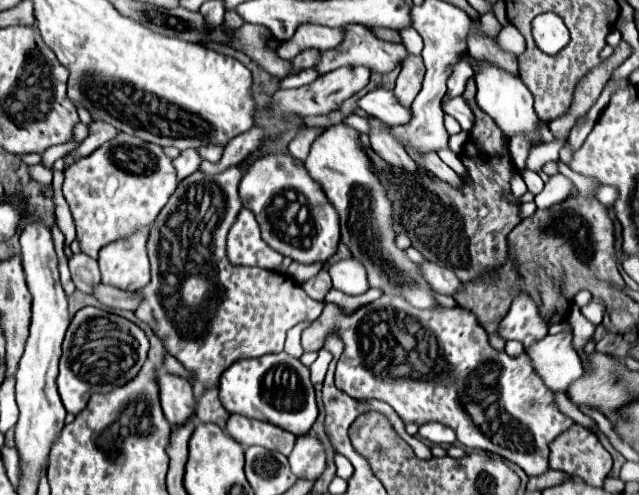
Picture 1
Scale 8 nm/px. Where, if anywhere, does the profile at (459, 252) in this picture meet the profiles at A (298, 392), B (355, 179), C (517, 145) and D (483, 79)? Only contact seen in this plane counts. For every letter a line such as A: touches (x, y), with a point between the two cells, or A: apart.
A: apart
B: touches (384, 190)
C: touches (510, 154)
D: touches (485, 111)

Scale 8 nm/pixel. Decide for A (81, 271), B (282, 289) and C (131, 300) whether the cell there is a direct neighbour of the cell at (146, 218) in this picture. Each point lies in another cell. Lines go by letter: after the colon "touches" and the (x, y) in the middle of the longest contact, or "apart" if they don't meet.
A: touches (88, 255)
B: touches (164, 205)
C: apart

